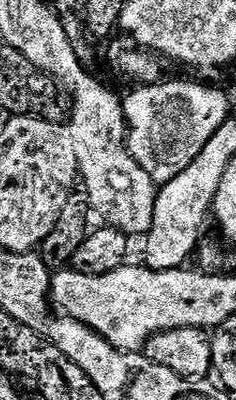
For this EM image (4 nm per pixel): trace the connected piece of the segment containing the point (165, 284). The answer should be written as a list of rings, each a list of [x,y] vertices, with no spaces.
[[[122,264],[116,270],[105,272],[104,275],[85,275],[72,268],[63,268],[52,273],[50,299],[66,317],[76,318],[91,330],[96,330],[103,338],[107,334],[147,334],[152,338],[154,334],[177,328],[214,327],[217,322],[215,278],[211,275],[214,273],[198,274],[195,270],[187,269],[151,270],[144,264]]]

